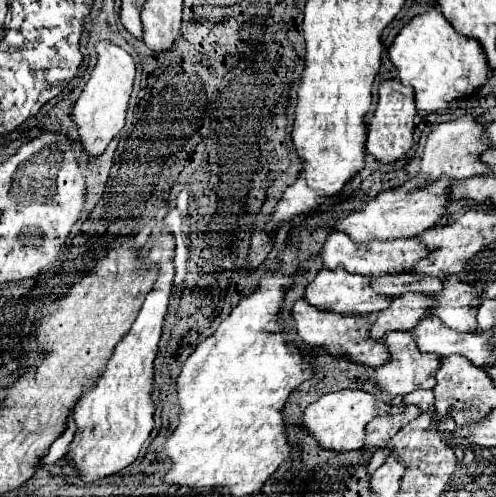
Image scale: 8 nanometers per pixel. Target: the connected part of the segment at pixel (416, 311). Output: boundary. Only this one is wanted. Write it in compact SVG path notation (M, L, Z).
M406 293L400 297L392 297L390 309L380 311L376 317L372 317L374 321L370 337L382 339L388 331L410 331L434 307L438 307L438 303L422 293Z

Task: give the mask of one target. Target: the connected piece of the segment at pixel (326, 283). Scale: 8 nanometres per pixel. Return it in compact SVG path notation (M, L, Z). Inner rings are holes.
M338 267L334 271L322 269L312 285L306 287L304 299L318 309L328 309L336 313L364 313L360 311L360 301L364 301L364 289L370 285L368 277L348 273Z

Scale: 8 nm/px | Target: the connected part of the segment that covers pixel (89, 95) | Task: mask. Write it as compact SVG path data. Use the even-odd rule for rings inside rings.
M98 43L98 63L92 71L90 81L86 83L84 91L80 93L74 109L72 109L72 121L78 131L78 139L82 145L82 151L88 155L88 159L94 159L104 153L108 143L120 133L124 127L124 117L128 109L128 99L132 93L132 81L136 75L134 59L114 43Z

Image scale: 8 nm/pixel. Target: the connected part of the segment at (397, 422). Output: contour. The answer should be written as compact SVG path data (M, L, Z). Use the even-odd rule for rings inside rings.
M408 405L398 415L384 415L378 419L372 419L366 425L366 447L362 449L366 457L372 457L376 447L384 447L404 425L408 425L412 419L420 415L420 409L414 405Z

